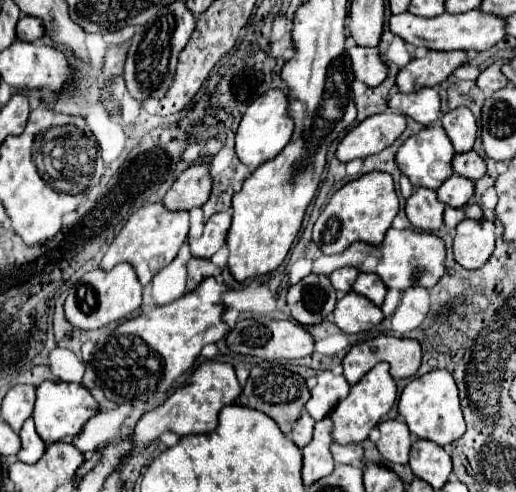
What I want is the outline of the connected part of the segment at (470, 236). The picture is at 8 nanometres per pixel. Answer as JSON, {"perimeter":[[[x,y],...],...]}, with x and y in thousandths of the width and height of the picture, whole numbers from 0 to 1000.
{"perimeter":[[[895,447],[880,480],[880,528],[899,545],[930,545],[953,520],[957,451],[950,447]]]}

